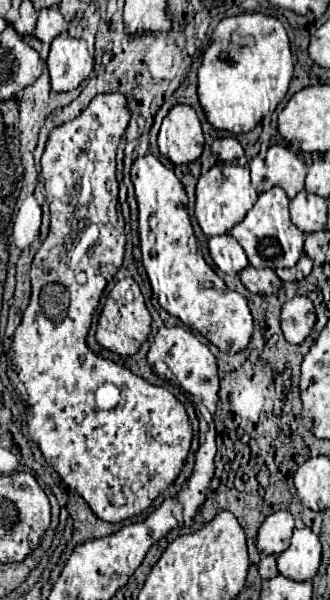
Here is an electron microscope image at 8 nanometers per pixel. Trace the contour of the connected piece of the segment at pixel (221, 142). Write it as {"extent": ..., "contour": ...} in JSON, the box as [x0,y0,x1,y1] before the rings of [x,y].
{"extent":[211,137,243,163],"contour":[[[231,137],[215,140],[211,145],[211,151],[218,160],[225,161],[225,163],[231,163],[231,161],[243,157],[241,143],[237,139],[231,139]]]}

